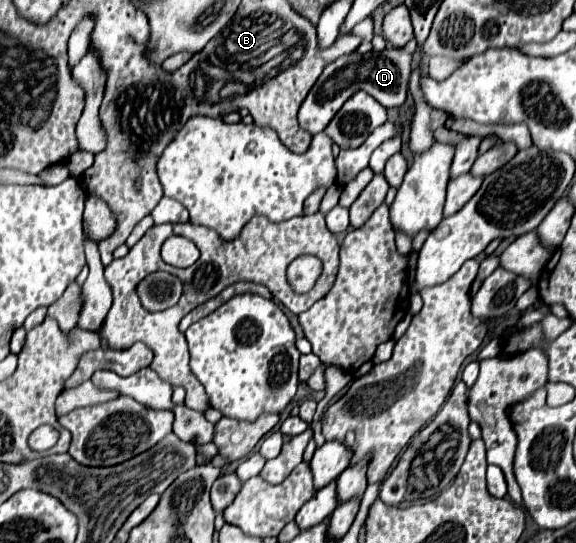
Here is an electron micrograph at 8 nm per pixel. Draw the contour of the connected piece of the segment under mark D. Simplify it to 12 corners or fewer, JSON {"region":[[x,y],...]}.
{"region":[[415,40],[325,66],[299,108],[323,132],[357,90],[383,108],[407,100]]}

